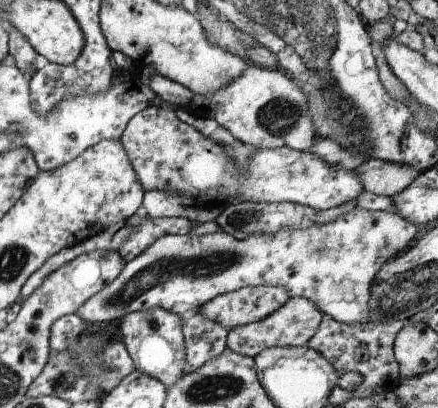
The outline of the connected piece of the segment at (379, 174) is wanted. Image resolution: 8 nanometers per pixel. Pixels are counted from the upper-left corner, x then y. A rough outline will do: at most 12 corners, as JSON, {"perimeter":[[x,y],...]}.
{"perimeter":[[367,158],[354,172],[366,192],[391,198],[419,175],[408,164]]}

